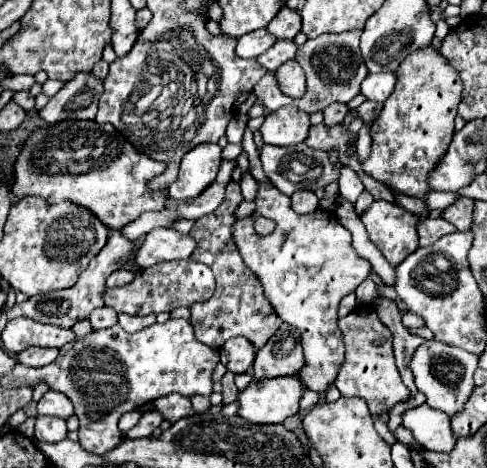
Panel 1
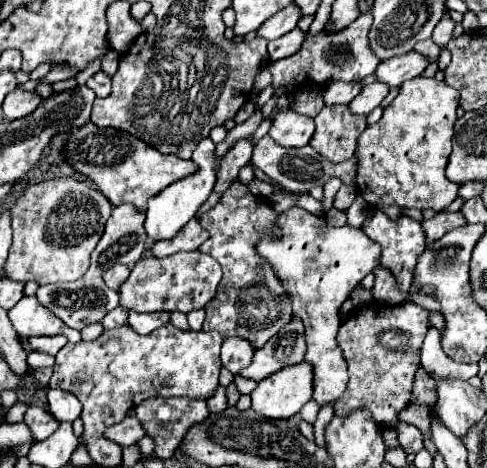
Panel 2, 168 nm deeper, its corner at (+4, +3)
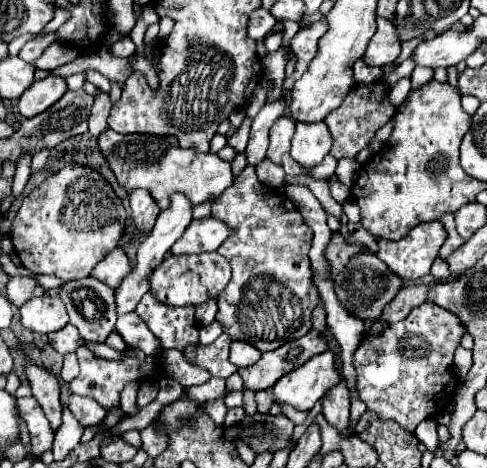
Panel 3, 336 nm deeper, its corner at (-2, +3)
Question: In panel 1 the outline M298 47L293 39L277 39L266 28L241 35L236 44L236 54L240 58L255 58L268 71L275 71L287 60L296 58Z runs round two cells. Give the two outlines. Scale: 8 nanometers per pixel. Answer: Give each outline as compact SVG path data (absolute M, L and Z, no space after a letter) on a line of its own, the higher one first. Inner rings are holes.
M260 28L252 33L241 35L236 44L236 54L240 58L259 57L278 40L266 28Z
M278 39L273 43L273 46L270 46L269 50L260 54L257 60L263 65L263 68L268 69L268 71L275 71L285 64L287 60L296 58L297 50L298 47L293 42L293 39Z

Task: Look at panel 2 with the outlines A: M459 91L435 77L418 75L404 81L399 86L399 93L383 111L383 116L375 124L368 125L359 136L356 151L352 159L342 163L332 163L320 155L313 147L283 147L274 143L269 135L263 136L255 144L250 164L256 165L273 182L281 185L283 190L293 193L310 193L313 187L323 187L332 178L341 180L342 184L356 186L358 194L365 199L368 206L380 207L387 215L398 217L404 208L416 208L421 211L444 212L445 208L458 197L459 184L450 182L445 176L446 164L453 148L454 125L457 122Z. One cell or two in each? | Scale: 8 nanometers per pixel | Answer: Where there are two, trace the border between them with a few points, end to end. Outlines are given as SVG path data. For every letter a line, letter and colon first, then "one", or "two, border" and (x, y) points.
A: two, border (355, 155), (356, 170), (356, 185)

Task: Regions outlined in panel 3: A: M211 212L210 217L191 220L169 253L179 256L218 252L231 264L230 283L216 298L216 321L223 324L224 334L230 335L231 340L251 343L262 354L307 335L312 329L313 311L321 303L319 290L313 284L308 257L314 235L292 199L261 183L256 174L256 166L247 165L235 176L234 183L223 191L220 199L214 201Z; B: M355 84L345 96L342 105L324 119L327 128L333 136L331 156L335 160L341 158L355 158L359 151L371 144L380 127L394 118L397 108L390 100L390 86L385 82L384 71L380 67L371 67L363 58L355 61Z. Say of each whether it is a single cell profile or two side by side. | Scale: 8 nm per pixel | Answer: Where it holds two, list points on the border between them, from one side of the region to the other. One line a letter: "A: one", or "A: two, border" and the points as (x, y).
A: two, border (211, 216), (223, 220), (233, 232), (217, 249), (218, 251)
B: two, border (383, 78), (377, 78), (370, 83), (355, 84)

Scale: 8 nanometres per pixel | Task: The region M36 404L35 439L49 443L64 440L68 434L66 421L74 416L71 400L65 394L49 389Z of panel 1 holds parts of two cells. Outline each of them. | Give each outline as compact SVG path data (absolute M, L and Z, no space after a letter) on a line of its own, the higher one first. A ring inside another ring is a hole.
M49 389L36 404L38 415L59 417L66 421L74 416L74 407L71 400L61 392Z
M37 415L35 422L35 439L43 442L56 443L64 440L68 434L66 420L59 417Z

